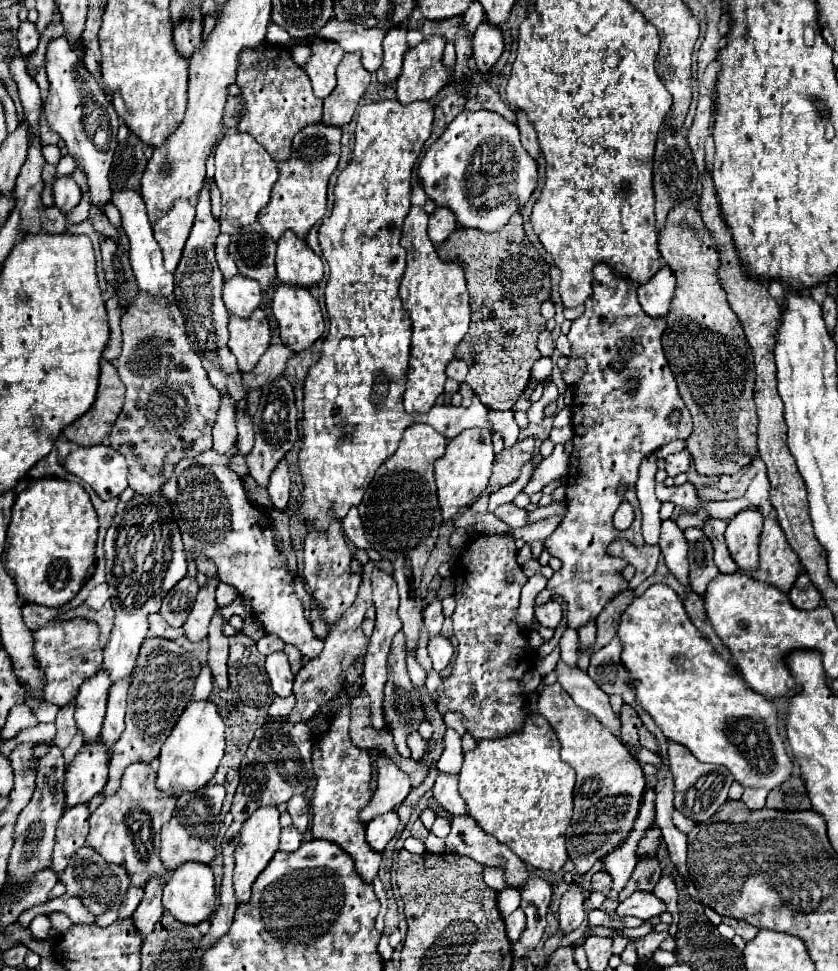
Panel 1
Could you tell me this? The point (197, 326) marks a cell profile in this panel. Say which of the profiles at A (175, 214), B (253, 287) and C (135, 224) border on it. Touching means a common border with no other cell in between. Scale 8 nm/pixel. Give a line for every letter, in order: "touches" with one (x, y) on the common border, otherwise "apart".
A: touches (187, 238)
B: touches (223, 300)
C: touches (173, 283)

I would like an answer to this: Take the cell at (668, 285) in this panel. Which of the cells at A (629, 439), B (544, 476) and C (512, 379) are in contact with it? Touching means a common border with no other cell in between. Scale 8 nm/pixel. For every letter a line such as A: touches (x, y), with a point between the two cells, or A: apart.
A: touches (641, 306)
B: apart
C: apart

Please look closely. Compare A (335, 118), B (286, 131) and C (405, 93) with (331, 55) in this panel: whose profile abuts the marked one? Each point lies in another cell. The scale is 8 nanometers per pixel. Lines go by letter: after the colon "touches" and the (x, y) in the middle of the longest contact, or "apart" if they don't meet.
A: touches (336, 77)
B: touches (311, 85)
C: apart

